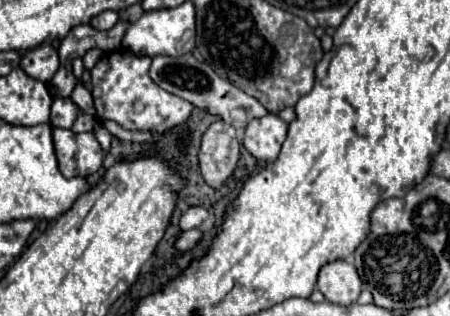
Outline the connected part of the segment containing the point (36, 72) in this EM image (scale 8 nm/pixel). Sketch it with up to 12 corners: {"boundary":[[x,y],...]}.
{"boundary":[[50,43],[22,53],[20,69],[50,83],[58,51]]}

